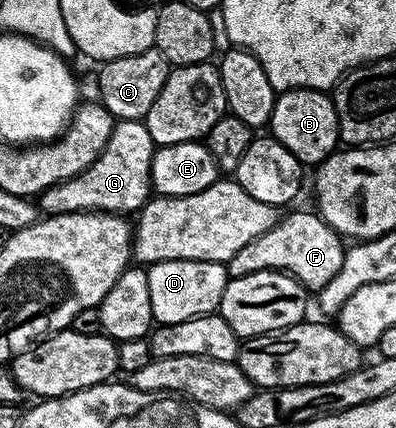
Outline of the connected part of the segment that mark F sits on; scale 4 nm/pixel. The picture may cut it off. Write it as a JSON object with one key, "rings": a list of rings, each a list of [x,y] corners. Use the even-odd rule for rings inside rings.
{"rings":[[[309,211],[291,212],[286,219],[284,216],[271,230],[263,233],[263,237],[255,237],[251,245],[243,245],[243,249],[239,249],[239,253],[235,253],[227,265],[230,276],[238,279],[247,273],[286,271],[294,275],[306,289],[325,287],[327,281],[339,273],[347,247],[342,236],[331,229],[331,225],[323,222],[320,215]]]}

